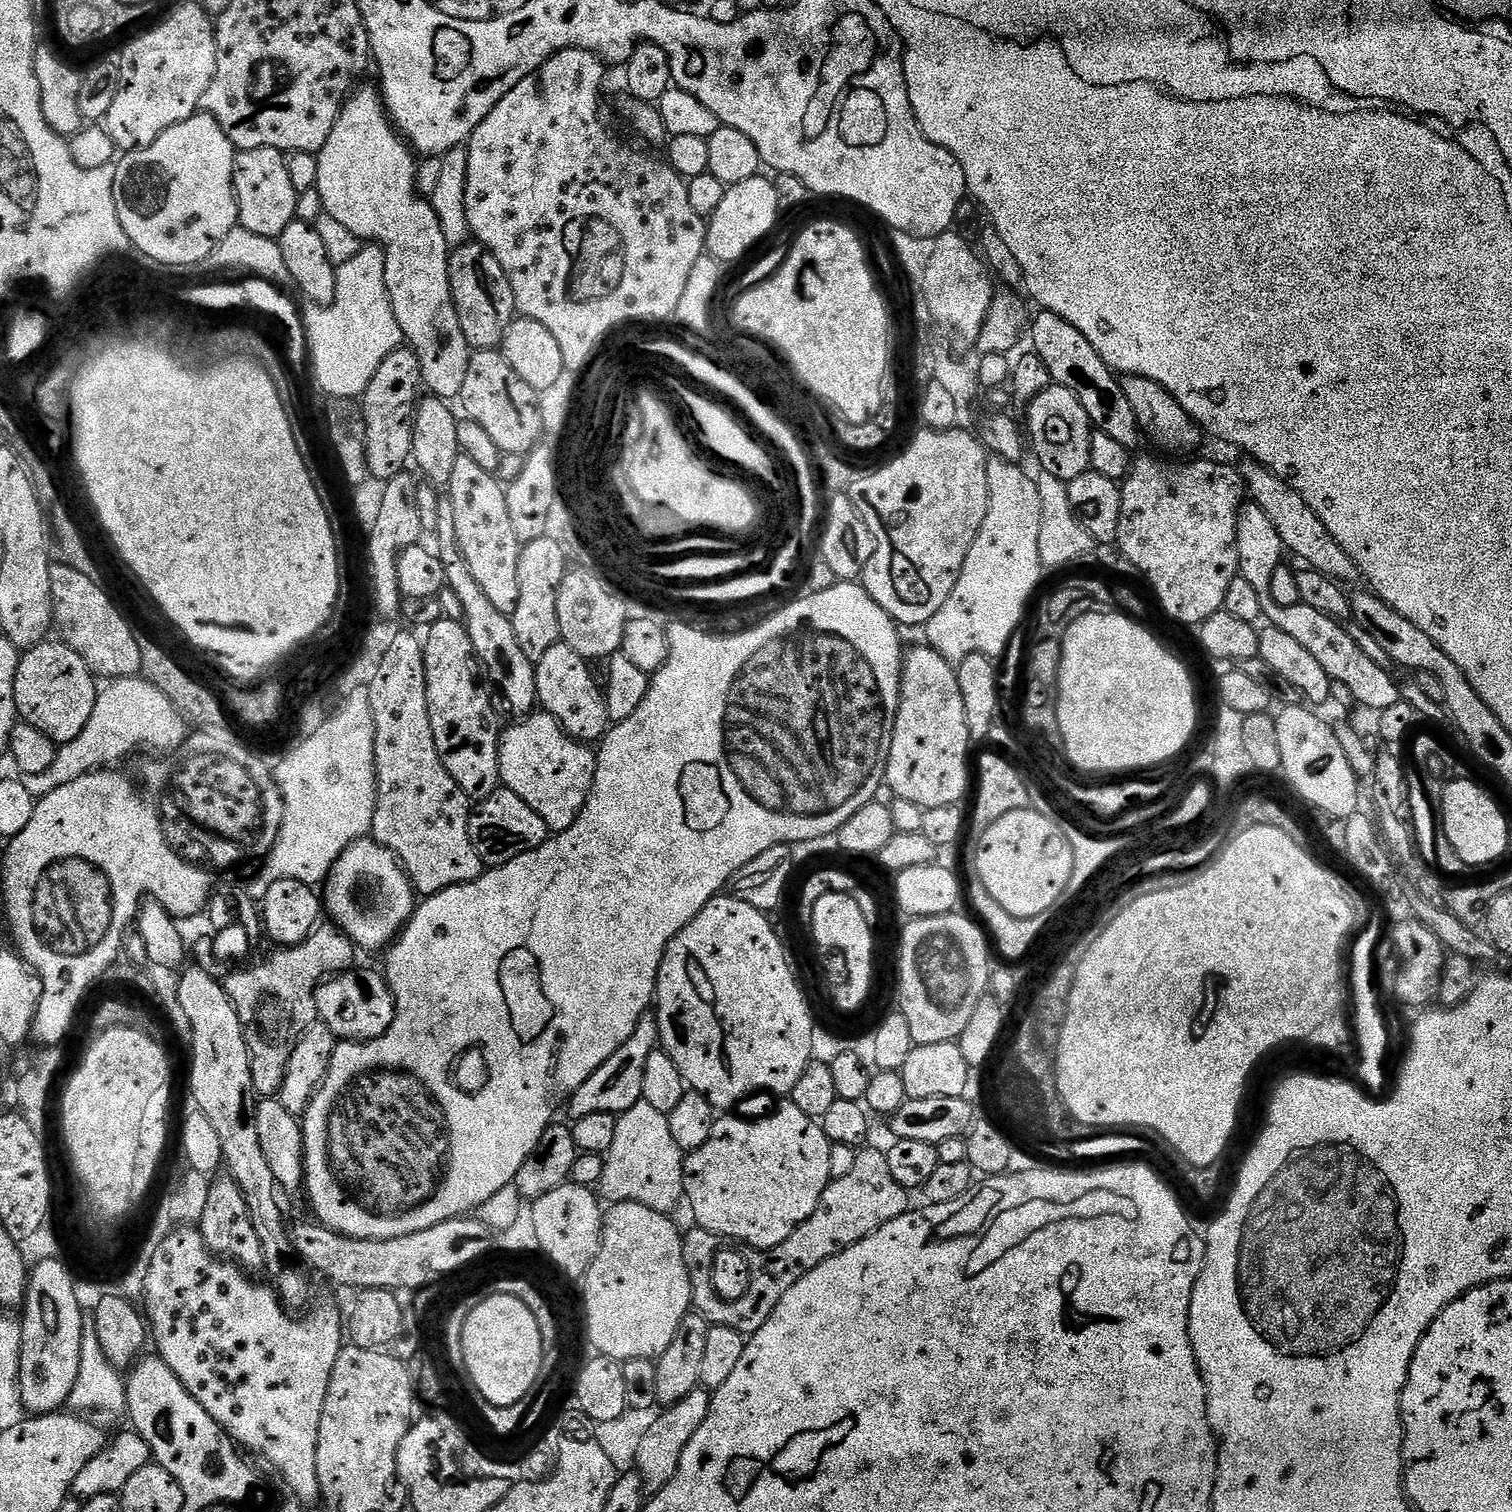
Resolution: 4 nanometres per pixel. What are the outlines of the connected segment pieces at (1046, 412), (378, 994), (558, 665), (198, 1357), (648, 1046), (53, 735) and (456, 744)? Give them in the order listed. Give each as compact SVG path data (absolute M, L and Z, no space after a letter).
M1053 383L1051 387L1042 390L1033 398L1032 403L1026 408L1028 413L1028 428L1026 424L1026 436L1030 441L1030 452L1036 455L1036 460L1041 464L1042 472L1050 473L1064 483L1078 478L1079 474L1089 471L1090 464L1090 438L1094 431L1093 423L1074 393Z
M379 971L341 972L324 981L316 989L316 1011L319 1023L330 1029L340 1042L364 1044L374 1038L382 1038L396 1017L396 999L387 979Z
M563 642L550 646L546 654L542 654L540 660L535 661L536 665L536 698L539 707L550 713L564 728L567 736L573 736L575 740L581 742L599 742L604 739L605 732L610 727L608 718L608 707L604 701L604 694L601 685L596 685L596 680L592 677L589 661L583 660L570 646Z
M181 1226L170 1233L169 1237L162 1242L162 1246L153 1252L149 1266L149 1274L143 1283L142 1305L146 1313L147 1327L150 1329L151 1339L156 1339L155 1351L178 1374L178 1382L190 1390L190 1394L218 1422L224 1427L225 1432L232 1437L233 1441L245 1453L253 1452L261 1456L278 1475L284 1479L284 1484L289 1488L291 1495L305 1506L311 1506L320 1500L320 1483L318 1482L318 1426L322 1422L322 1406L326 1402L326 1390L330 1386L330 1374L334 1370L334 1362L338 1362L338 1354L346 1344L346 1324L340 1321L340 1312L332 1304L320 1304L317 1308L309 1307L301 1320L295 1320L293 1313L285 1309L280 1303L280 1297L267 1283L255 1284L249 1273L239 1264L225 1260L211 1252L202 1238L202 1234L195 1227Z
M649 1014L643 1016L630 1038L622 1042L622 1046L567 1101L566 1109L573 1121L582 1118L586 1114L602 1114L611 1112L613 1114L623 1114L629 1112L633 1106L641 1103L640 1095L642 1094L642 1070L646 1070L646 1058L650 1058L652 1052L657 1051L660 1043L660 1031L655 1015Z
M49 638L43 644L27 649L21 655L20 665L14 674L14 702L16 715L21 721L34 730L42 730L46 738L50 738L58 746L66 742L74 742L82 730L86 730L86 722L90 722L90 714L94 714L94 702L98 691L97 677L93 676L90 666L82 662L82 658L68 644L59 638Z
M445 618L427 629L422 643L430 730L434 730L434 746L438 750L438 758L442 758L446 774L450 774L454 782L458 782L462 794L466 794L469 801L479 802L490 798L490 794L501 787L501 729L496 728L498 712L482 683L470 634L461 621Z

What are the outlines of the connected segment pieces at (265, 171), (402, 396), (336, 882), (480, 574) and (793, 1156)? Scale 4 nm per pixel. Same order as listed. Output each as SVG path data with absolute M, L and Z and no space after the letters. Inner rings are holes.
M273 148L237 151L232 175L232 189L236 191L236 205L240 215L239 227L250 230L262 238L276 240L296 219L296 198L298 193L286 171L285 153Z
M407 346L394 349L386 362L378 366L378 374L370 378L370 386L366 386L362 397L362 407L366 418L366 462L373 481L387 482L409 467L421 388L420 363L415 352Z
M374 838L355 840L334 862L334 866L328 872L327 880L322 884L322 908L329 916L331 923L345 932L351 938L357 949L381 948L387 949L403 932L418 907L418 893L412 887L410 878L404 873L400 861L388 848L383 848Z
M462 454L454 465L453 477L446 487L446 495L454 502L456 511L456 533L458 534L458 546L466 558L470 571L474 573L474 579L478 586L486 593L486 598L502 610L502 614L512 615L512 611L518 606L518 558L520 557L521 542L514 534L514 522L510 522L510 506L506 506L508 497L505 485L493 473L482 470L470 458Z
M784 1103L777 1112L772 1112L769 1116L762 1117L761 1120L739 1120L738 1117L732 1116L736 1114L721 1115L724 1117L721 1120L719 1117L713 1123L712 1133L707 1142L701 1148L695 1148L693 1152L687 1153L684 1157L684 1200L686 1204L692 1207L692 1216L696 1219L695 1223L708 1232L714 1233L715 1236L723 1236L725 1241L741 1240L742 1243L748 1244L744 1246L752 1250L773 1248L786 1242L786 1238L790 1238L790 1234L794 1234L794 1230L798 1226L802 1226L802 1222L806 1222L806 1218L810 1218L810 1214L814 1214L826 1186L833 1181L830 1174L832 1141L828 1139L823 1127L815 1119L804 1114L795 1104Z

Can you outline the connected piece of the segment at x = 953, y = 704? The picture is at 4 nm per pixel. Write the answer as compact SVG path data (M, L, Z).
M921 646L921 648L912 648L909 652L907 649L906 655L902 660L902 671L900 673L900 705L898 706L898 714L894 722L894 734L890 742L888 771L886 773L886 783L892 787L893 797L900 797L906 799L908 802L916 803L920 809L960 804L963 801L963 796L967 792L969 795L970 792L970 784L968 788L968 744L970 745L970 737L968 734L968 723L966 722L966 706L962 706L962 690L958 686L956 668L948 664L946 658L942 658L942 654L938 654L930 647Z

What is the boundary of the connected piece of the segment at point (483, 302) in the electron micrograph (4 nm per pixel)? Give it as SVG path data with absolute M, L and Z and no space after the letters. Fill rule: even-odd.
M475 242L457 244L448 257L448 277L458 326L462 326L462 334L466 334L468 347L477 352L499 349L506 330L518 313L510 278L506 278L506 270L498 266L498 258Z

